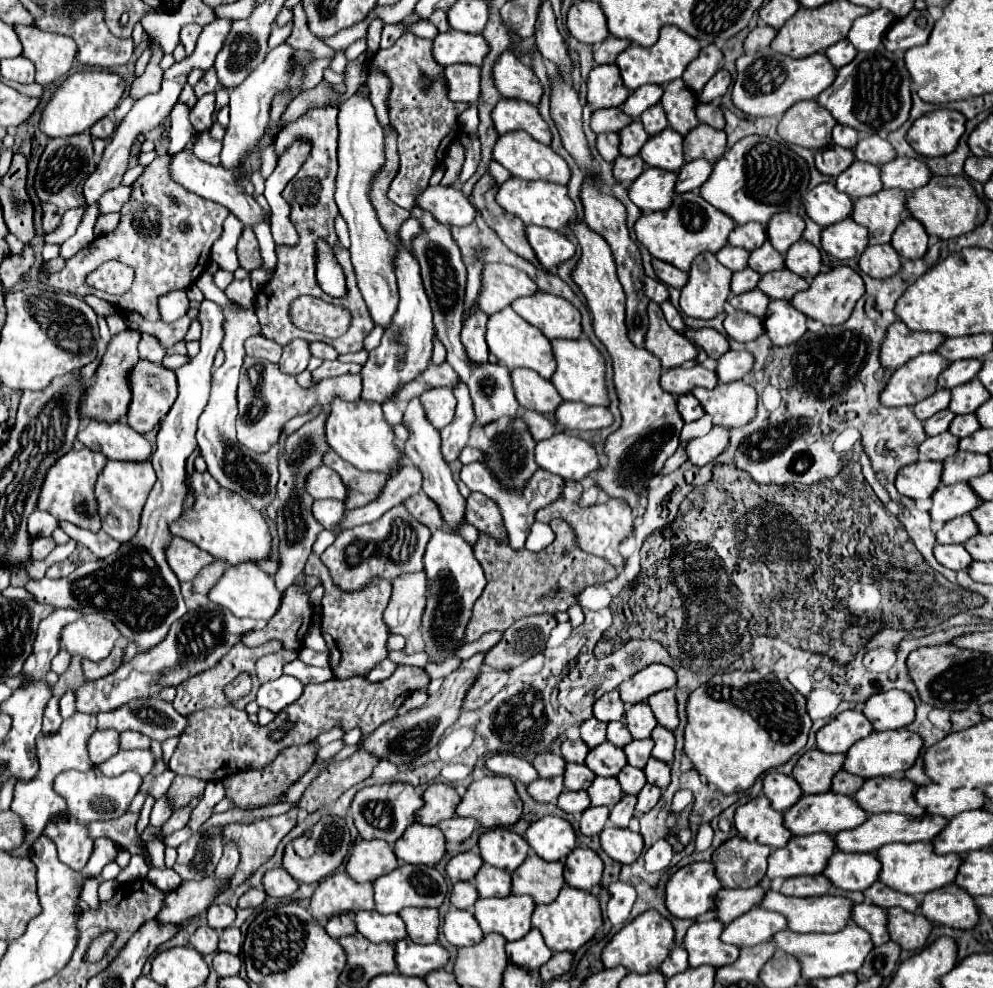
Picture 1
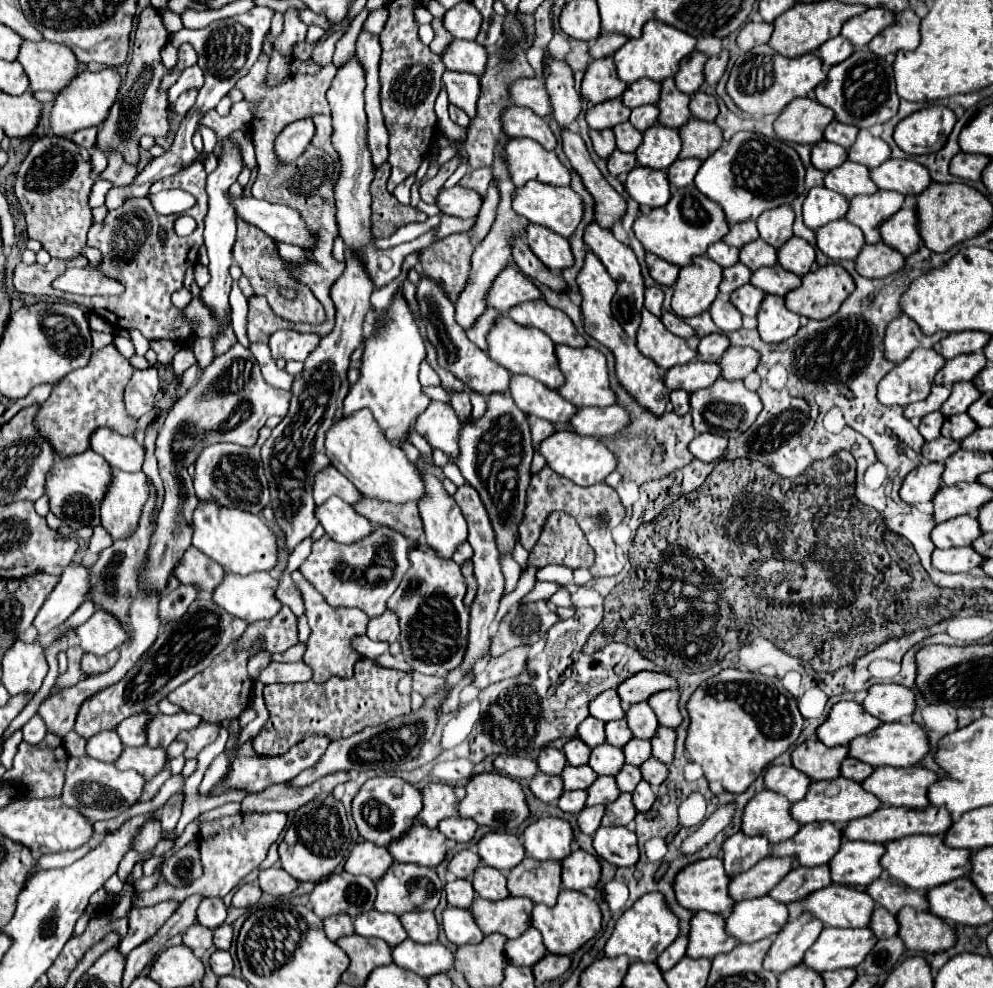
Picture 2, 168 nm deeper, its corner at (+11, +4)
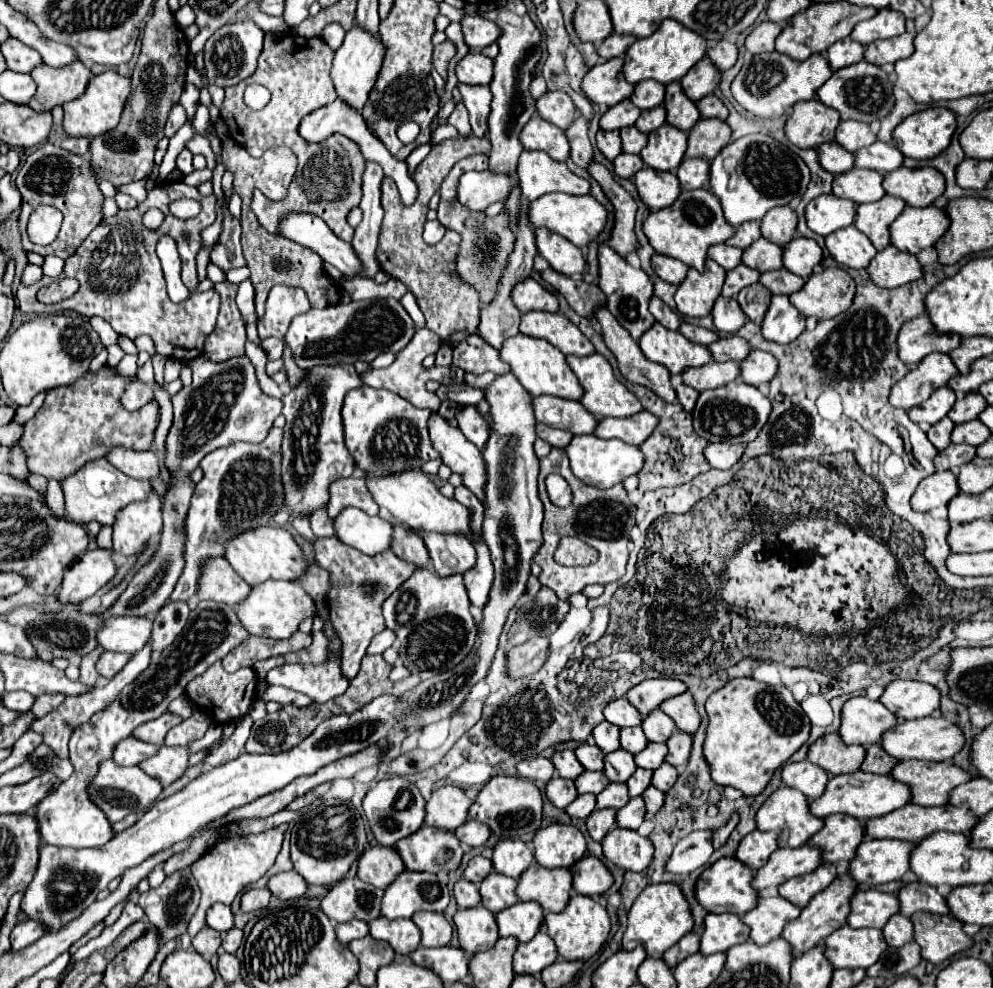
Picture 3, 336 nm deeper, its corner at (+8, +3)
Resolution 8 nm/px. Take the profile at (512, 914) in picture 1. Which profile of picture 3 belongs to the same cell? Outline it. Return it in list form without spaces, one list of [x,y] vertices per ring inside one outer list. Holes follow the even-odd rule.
[[[515,903],[495,915],[499,937],[517,937],[519,943],[527,943],[543,925],[543,909],[539,903]]]

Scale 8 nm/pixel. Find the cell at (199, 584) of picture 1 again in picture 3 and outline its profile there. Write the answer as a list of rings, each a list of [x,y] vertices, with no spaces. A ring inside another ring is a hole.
[[[167,601],[153,621],[153,651],[163,651],[181,633],[189,617],[185,601]]]

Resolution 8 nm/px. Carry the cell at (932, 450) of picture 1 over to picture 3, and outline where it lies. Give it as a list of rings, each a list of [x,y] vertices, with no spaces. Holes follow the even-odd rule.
[[[951,443],[949,447],[945,447],[943,451],[937,453],[935,457],[935,463],[941,465],[943,469],[949,469],[949,471],[957,471],[963,463],[971,461],[975,457],[975,447],[973,445],[955,445]]]

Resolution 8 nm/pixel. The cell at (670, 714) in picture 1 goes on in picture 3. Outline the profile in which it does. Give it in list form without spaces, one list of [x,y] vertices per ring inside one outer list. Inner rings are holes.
[[[689,691],[681,693],[679,697],[671,697],[669,701],[663,701],[659,709],[667,713],[675,721],[675,725],[685,733],[695,733],[701,723],[701,717],[693,705],[693,697]]]

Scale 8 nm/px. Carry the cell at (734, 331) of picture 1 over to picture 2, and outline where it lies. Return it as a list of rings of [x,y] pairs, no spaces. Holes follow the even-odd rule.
[[[716,300],[710,306],[710,316],[712,316],[714,324],[722,332],[734,332],[734,330],[740,330],[742,328],[742,314],[730,302]]]

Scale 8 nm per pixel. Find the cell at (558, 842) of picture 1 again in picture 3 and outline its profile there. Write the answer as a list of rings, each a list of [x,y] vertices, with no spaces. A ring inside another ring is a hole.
[[[551,823],[533,837],[535,861],[547,869],[571,867],[585,855],[585,837],[573,825]]]

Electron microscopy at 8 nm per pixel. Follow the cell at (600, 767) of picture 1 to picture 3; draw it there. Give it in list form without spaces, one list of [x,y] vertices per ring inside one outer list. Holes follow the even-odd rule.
[[[617,749],[613,753],[607,753],[603,763],[605,763],[603,773],[607,775],[607,779],[609,781],[619,781],[619,783],[627,781],[637,769],[637,765],[633,761],[633,755],[627,753],[625,749]]]

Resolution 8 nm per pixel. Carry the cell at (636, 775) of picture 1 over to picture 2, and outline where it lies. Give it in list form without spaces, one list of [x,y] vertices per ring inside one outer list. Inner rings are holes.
[[[624,766],[620,770],[620,774],[616,776],[616,782],[618,782],[618,788],[620,792],[634,792],[634,788],[638,786],[638,782],[642,780],[642,772],[638,766]]]

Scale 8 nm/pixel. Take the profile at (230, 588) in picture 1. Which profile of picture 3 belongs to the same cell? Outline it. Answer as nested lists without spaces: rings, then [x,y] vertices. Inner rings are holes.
[[[265,581],[261,585],[255,585],[251,593],[235,605],[235,613],[241,621],[241,625],[251,633],[251,635],[261,635],[261,637],[273,637],[273,639],[287,639],[291,633],[297,631],[301,619],[313,617],[313,599],[295,583],[291,581]]]

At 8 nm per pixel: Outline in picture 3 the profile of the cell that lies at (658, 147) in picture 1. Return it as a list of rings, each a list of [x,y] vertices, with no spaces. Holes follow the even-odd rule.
[[[665,123],[649,133],[649,143],[643,147],[639,155],[643,163],[653,169],[675,171],[685,157],[685,149],[687,133]]]

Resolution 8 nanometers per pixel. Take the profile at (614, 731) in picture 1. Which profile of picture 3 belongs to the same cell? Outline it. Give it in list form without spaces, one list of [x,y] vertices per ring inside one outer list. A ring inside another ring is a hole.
[[[623,727],[621,729],[621,747],[629,753],[639,753],[641,749],[645,749],[647,739],[641,731],[641,727]]]

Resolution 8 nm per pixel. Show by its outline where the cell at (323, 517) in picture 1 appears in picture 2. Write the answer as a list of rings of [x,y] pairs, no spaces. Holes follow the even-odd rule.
[[[328,498],[326,504],[316,508],[316,518],[324,526],[326,534],[340,544],[354,544],[356,540],[364,540],[372,532],[372,522],[354,512],[350,504],[344,500]]]

